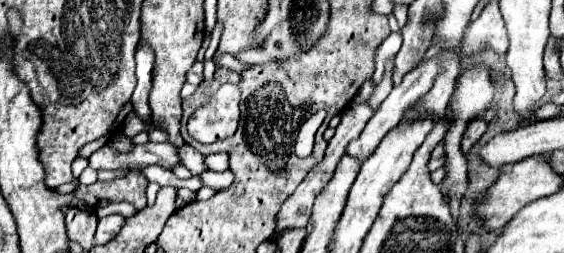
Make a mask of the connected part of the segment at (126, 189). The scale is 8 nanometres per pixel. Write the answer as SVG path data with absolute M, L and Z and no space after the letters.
M129 172L127 175L109 182L96 182L92 186L78 186L76 196L90 206L100 206L104 200L112 202L130 202L136 210L146 206L146 186L149 182L140 173Z

